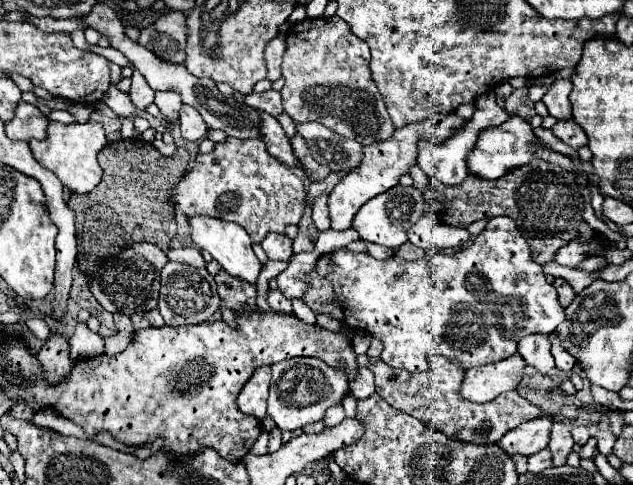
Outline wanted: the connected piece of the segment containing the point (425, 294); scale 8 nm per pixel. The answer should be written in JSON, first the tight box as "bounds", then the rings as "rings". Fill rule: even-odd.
{"bounds":[301,217,565,373],"rings":[[[493,217],[477,239],[457,255],[435,253],[419,261],[405,261],[391,257],[377,261],[367,253],[353,253],[345,247],[319,255],[311,273],[305,275],[307,291],[301,301],[311,307],[315,315],[329,315],[349,329],[361,329],[383,343],[381,361],[391,367],[407,369],[409,373],[425,371],[429,351],[437,351],[451,363],[463,369],[497,363],[517,353],[517,339],[533,331],[553,333],[565,319],[565,309],[559,305],[557,293],[545,281],[541,265],[531,259],[527,241],[517,231],[513,219]]]}

